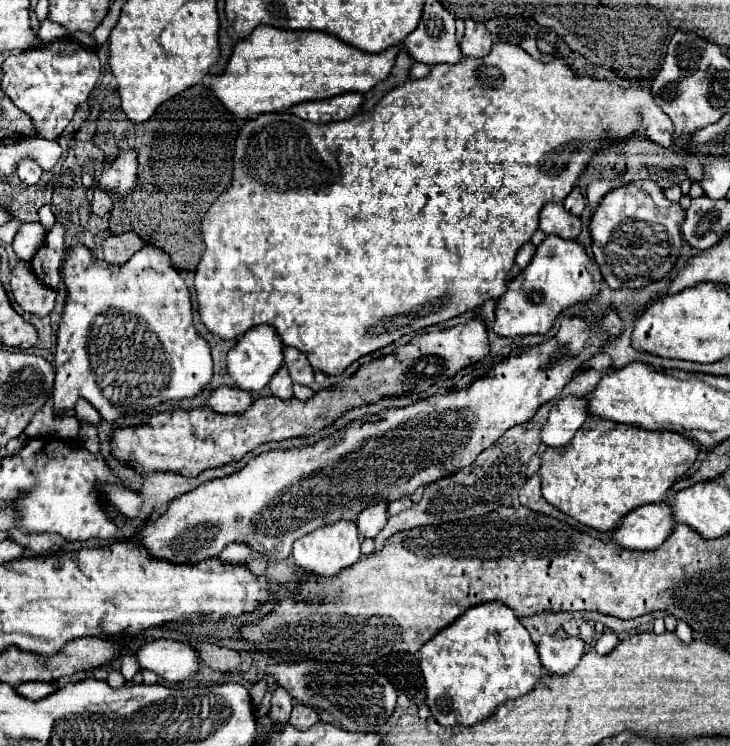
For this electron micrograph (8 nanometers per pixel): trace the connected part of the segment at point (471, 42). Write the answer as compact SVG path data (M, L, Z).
M468 19L464 39L460 41L462 53L466 57L482 57L490 51L490 45L492 45L492 37L490 37L488 29L482 23Z

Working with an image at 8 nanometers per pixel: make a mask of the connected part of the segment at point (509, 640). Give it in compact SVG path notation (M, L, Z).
M498 601L480 603L444 627L420 649L420 667L426 681L426 703L432 717L444 725L476 725L498 705L522 697L542 677L536 645L516 613Z

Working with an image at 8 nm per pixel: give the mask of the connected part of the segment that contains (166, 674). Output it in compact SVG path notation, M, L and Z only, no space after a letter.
M154 639L136 651L142 669L158 673L166 681L184 681L198 673L200 655L182 641Z

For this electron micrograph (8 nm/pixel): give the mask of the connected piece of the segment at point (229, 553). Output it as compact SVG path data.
M236 541L236 543L230 543L228 547L224 547L224 551L220 553L220 561L224 561L224 563L244 563L250 557L252 551L254 549L250 545Z

